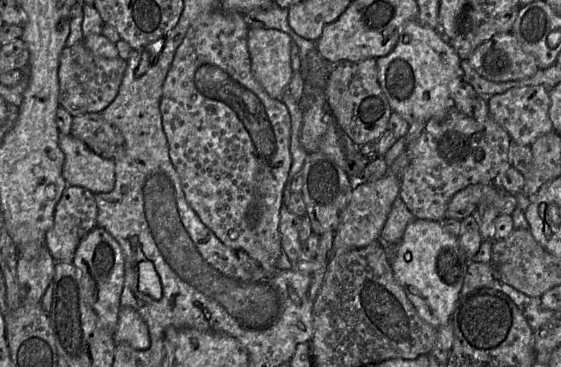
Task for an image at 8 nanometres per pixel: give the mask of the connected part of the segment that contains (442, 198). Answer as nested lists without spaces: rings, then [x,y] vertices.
[[[479,97],[471,116],[452,107],[444,119],[429,119],[422,134],[407,147],[409,164],[400,177],[400,198],[417,219],[443,222],[452,197],[473,184],[492,184],[499,173],[509,166],[509,150],[512,144],[509,134],[489,114],[488,100]]]

